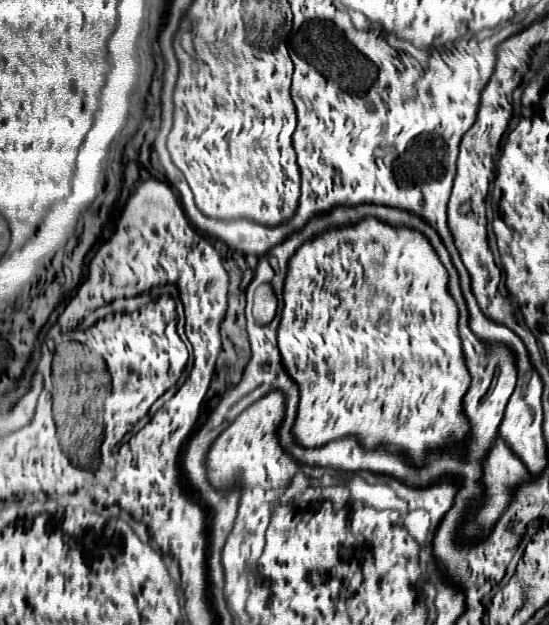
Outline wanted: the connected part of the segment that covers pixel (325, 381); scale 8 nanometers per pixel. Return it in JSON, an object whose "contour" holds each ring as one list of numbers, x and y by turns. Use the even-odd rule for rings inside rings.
{"contour":[[362,218,356,224,348,224,342,228,328,228,322,234,314,236,312,240,304,242,294,252,294,256,288,262,288,272,284,282,284,308,282,308,282,320,276,334,278,334,278,350,280,350,282,366,284,370,288,370,288,376,298,384,298,390,300,390,298,414,292,426,296,444,304,448,320,448,332,440,354,436,364,448,376,448,384,444,388,452,402,454,406,458,406,464,416,468,422,468,426,464,428,452,434,452,434,450,462,452,466,448,470,440,470,424,468,424,468,418,464,416,462,400,470,388,472,378,464,360,462,338,458,332,460,312,446,286,448,286,448,272,440,262,432,244,428,242,428,238,414,228,390,226,378,218],[352,322,356,322,358,328,352,328]]}

